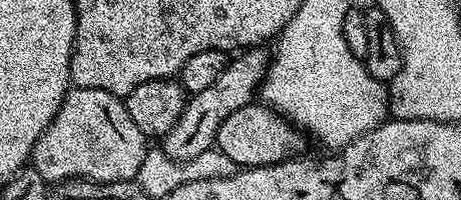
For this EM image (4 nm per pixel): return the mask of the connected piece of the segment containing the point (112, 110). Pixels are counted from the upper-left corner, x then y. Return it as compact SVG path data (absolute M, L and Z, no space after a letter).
M72 87L49 127L37 139L29 161L47 183L72 179L130 181L144 168L147 144L148 138L133 123L130 108L120 98L109 91Z

